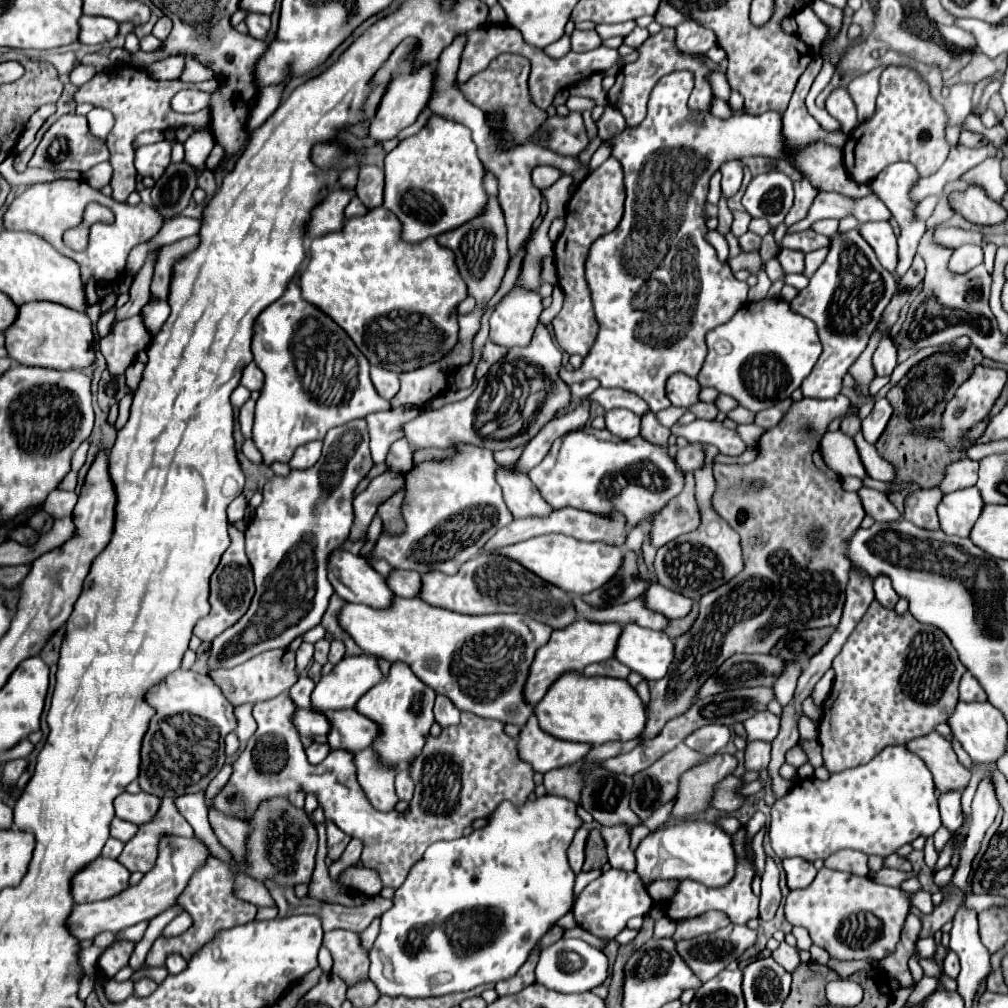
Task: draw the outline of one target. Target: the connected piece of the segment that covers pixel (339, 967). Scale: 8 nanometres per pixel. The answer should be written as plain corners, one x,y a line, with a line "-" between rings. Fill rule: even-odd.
336,929
324,933
322,945
332,953
334,973
338,973
348,985
368,977
368,951
360,947
360,939
352,931

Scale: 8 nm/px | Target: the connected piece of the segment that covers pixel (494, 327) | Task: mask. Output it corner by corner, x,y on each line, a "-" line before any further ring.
512,287
490,315
490,339
504,347
528,345
542,313
542,297
538,291

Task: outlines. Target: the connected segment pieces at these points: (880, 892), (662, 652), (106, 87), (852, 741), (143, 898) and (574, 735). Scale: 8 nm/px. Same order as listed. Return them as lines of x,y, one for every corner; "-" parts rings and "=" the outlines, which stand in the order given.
826,867
808,887
790,891
784,905
788,923
808,929
812,941
836,959
884,959
890,955
900,939
908,909
910,895
900,887
878,885
868,877
=
624,625
622,627
622,637
618,637
618,649
614,653
614,659
622,661
630,671
640,673
644,679
662,679
666,675
666,669
670,667
674,659
674,643
668,639
666,633
662,631
652,631
640,625
=
126,63
120,67
112,67
108,71
96,73
88,83
76,89
74,101
76,103
90,103
94,107
104,107
110,109
116,123
114,129
108,133
108,149
110,149
110,165
114,169
112,175
112,199
114,201
126,201
126,197
134,191
136,187
136,169
134,169
134,147
132,141
138,133
148,131
148,129
180,129
186,125
194,127
206,127
210,121
208,111
198,111
194,115
178,115
170,107
170,99
182,91
182,89
202,89
202,91
214,91
216,81
204,81
204,83
182,83
182,81
156,81
148,75
146,69
136,69
134,65
=
878,601
870,603
862,621
836,655
832,669
836,671
836,679
818,725
824,767
830,773
864,765
888,745
904,745
910,739
934,731
934,725
944,723
954,711
958,703
958,681
966,673
950,639
940,629
916,621
908,611
898,615
892,609
884,609
=
164,835
160,837
156,867
150,873
146,873
136,887
128,887
126,891
106,901
76,905
72,909
72,917
68,917
66,921
66,927
70,927
70,933
74,933
74,937
82,941
82,939
94,939
102,931
110,931
116,935
140,921
150,921
152,917
156,917
158,913
166,911
176,903
176,897
186,887
186,881
200,865
204,865
206,857
208,857
208,847
198,837
186,839
176,835
=
566,673
566,677
558,679
560,681
550,687
550,693
546,693
546,697
534,707
534,715
538,717
542,731
564,741
590,745
628,741
642,733
646,725
646,709
628,681
610,677
584,677
582,673

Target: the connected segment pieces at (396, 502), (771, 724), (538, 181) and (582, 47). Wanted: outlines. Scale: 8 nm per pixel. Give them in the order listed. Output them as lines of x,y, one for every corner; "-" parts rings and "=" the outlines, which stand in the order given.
404,487
398,489
392,497
388,497
376,511
376,515
382,519
382,529
388,533
402,533
404,521
402,521
402,503
404,503
=
762,711
746,719
744,729
748,741
772,741
780,729
780,717
772,715
770,711
=
538,165
534,171
532,171
532,183
538,187
538,189
546,189
550,185
554,185
564,173
558,169
558,167
552,167
552,165
=
576,31
570,35
572,51
590,51
602,45
602,39
596,31

